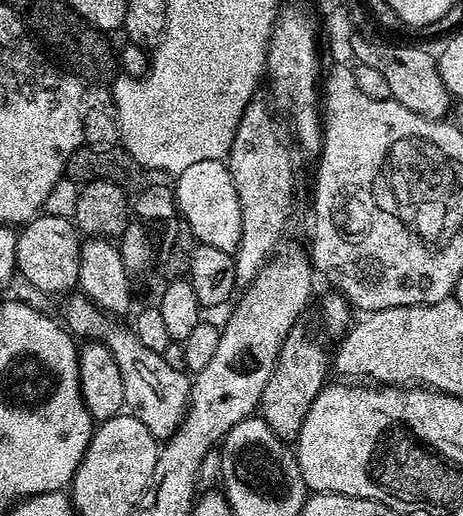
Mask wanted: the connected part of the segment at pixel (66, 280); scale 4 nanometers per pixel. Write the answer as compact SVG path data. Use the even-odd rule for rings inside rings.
M35 217L17 232L16 273L24 276L40 293L71 294L78 285L81 244L81 234L69 218Z

